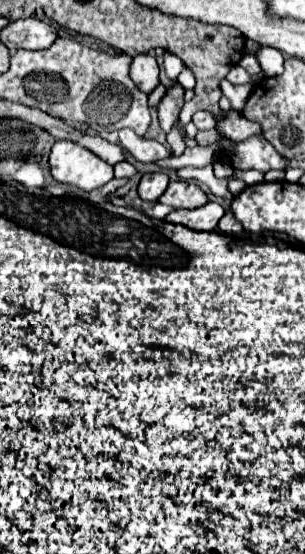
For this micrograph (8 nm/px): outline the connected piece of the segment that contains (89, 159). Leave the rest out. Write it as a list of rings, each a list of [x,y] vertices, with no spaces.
[[[58,140],[50,152],[50,172],[60,184],[68,184],[80,190],[96,190],[114,178],[112,166],[100,160],[90,150]]]

